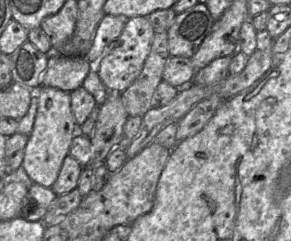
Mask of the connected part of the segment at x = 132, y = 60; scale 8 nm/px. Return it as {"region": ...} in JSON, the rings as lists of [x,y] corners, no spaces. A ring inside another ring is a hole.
{"region":[[[135,16],[126,20],[119,37],[104,49],[94,64],[98,76],[108,89],[109,94],[121,94],[139,76],[150,53],[154,35],[154,28],[146,16]]]}

